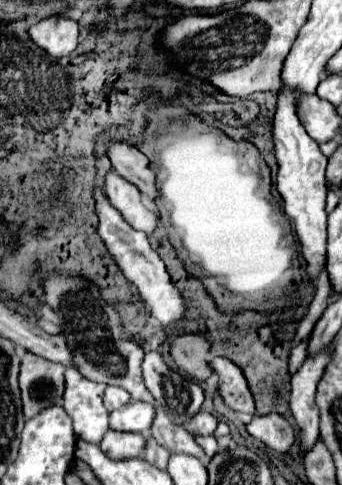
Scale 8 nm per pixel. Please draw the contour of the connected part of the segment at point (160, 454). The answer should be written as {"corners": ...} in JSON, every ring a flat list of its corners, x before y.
{"corners":[[154,437,146,439,146,447,144,447,144,459,146,461,152,461,152,465,156,465,160,469,166,469,168,467,168,463,166,463,168,457,170,457,170,453,162,445,158,445]]}

